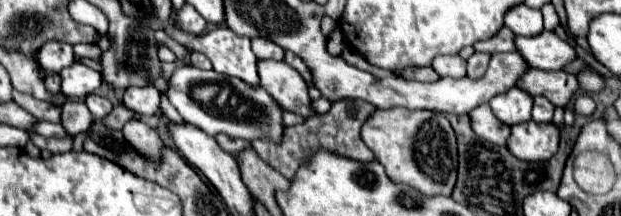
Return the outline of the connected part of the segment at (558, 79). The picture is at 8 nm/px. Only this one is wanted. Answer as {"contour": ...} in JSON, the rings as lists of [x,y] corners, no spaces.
{"contour":[[[529,69],[519,81],[517,87],[525,89],[527,93],[543,95],[553,105],[565,107],[569,99],[579,91],[577,77],[565,71],[541,71],[541,69]]]}

